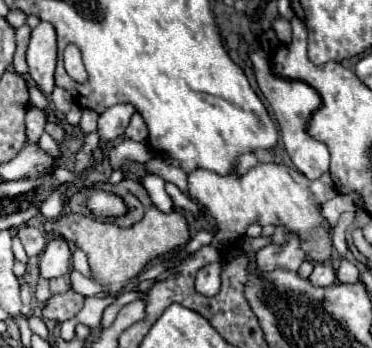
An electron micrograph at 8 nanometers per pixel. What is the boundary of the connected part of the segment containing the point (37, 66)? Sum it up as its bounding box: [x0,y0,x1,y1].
[26,21,56,95]

